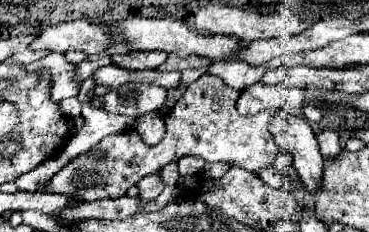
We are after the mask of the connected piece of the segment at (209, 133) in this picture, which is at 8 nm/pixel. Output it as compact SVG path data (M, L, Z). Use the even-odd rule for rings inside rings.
M204 74L190 84L182 100L164 118L166 134L156 146L144 144L136 128L110 134L94 148L90 148L90 152L82 152L72 158L46 184L40 184L36 192L68 194L74 202L118 198L126 196L126 190L146 174L156 174L166 164L178 162L184 156L202 158L204 162L226 162L230 166L246 168L248 172L258 176L262 168L274 164L278 152L278 146L266 128L272 112L260 112L256 116L238 116L238 96L240 90L226 86L222 78ZM100 156L106 156L104 162L100 160Z

